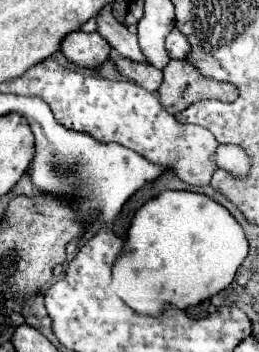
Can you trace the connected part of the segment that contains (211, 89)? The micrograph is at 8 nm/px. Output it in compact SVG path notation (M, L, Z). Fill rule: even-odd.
M171 60L165 66L163 76L165 78L159 88L159 102L173 116L199 100L237 100L237 88L233 84L207 80L185 60Z

